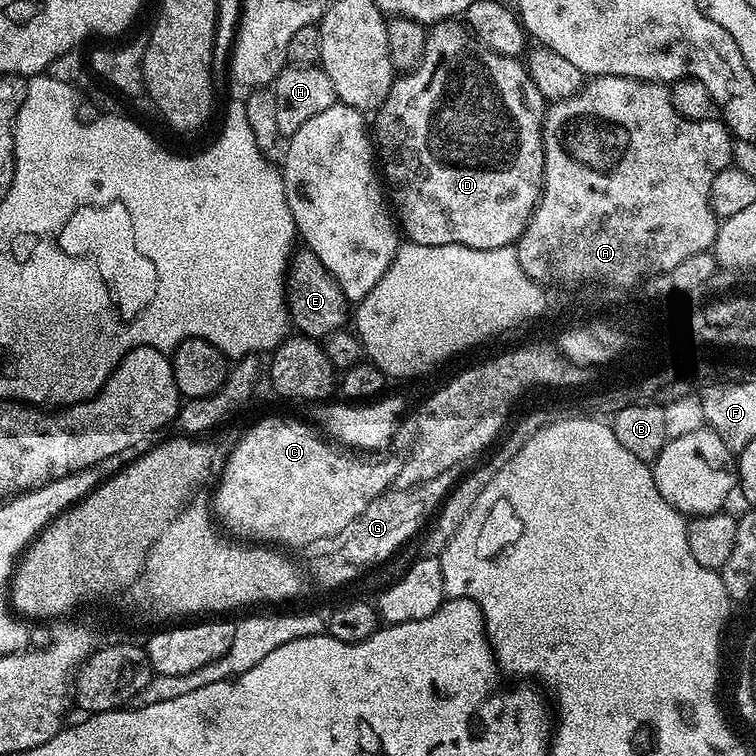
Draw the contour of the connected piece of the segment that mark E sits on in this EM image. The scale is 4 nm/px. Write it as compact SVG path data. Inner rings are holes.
M300 246L293 251L286 268L286 303L291 327L299 335L313 338L327 338L333 332L341 331L348 320L348 300L344 297L345 289L334 277L328 275L320 259L307 246Z

